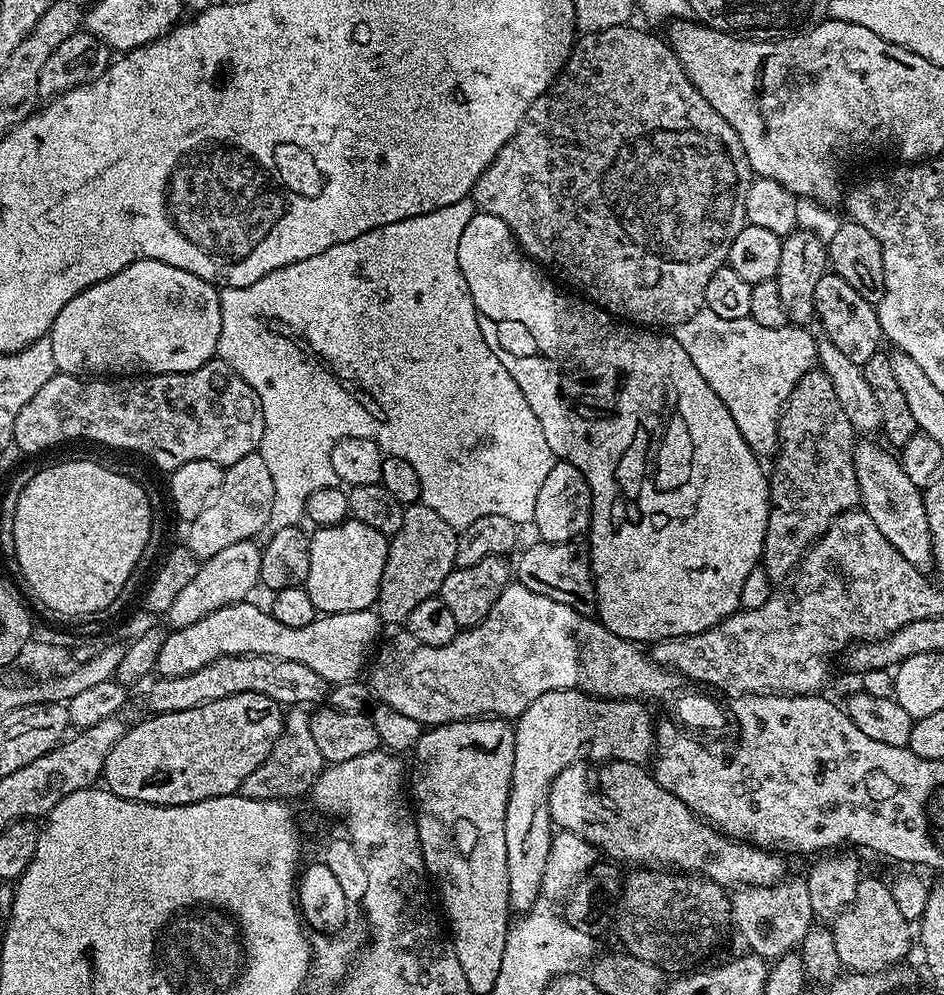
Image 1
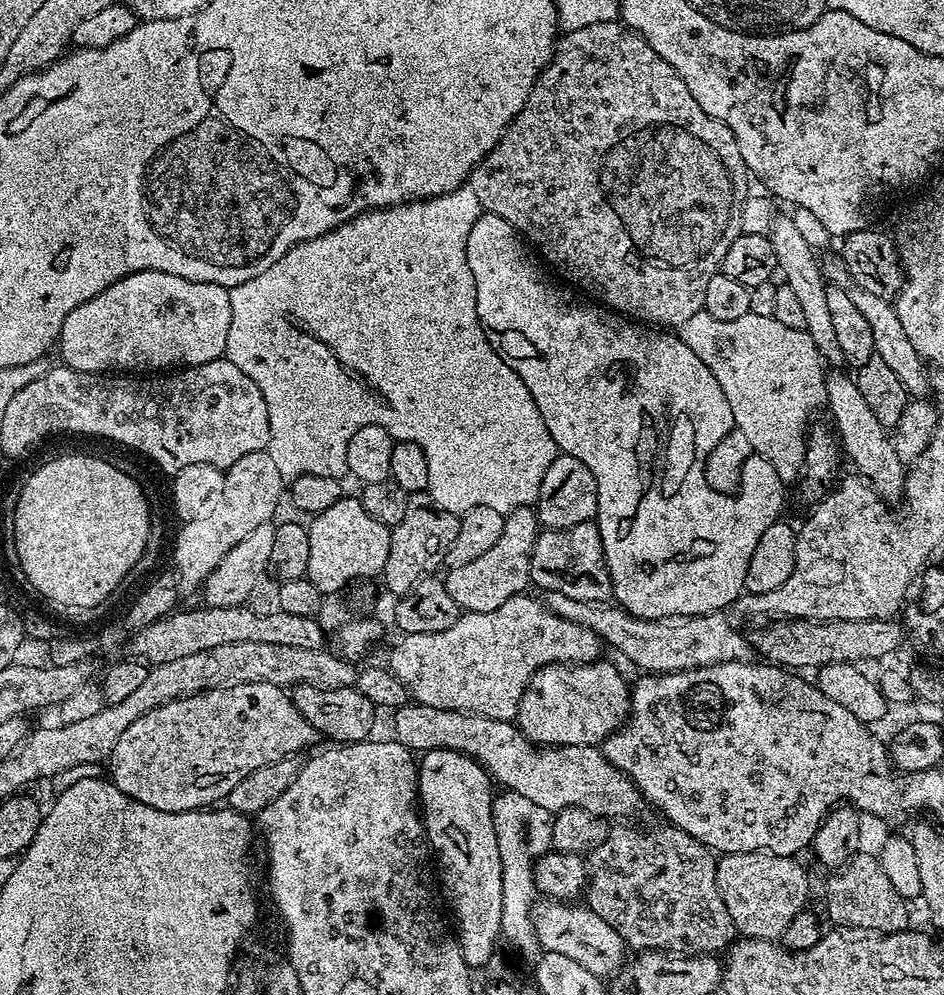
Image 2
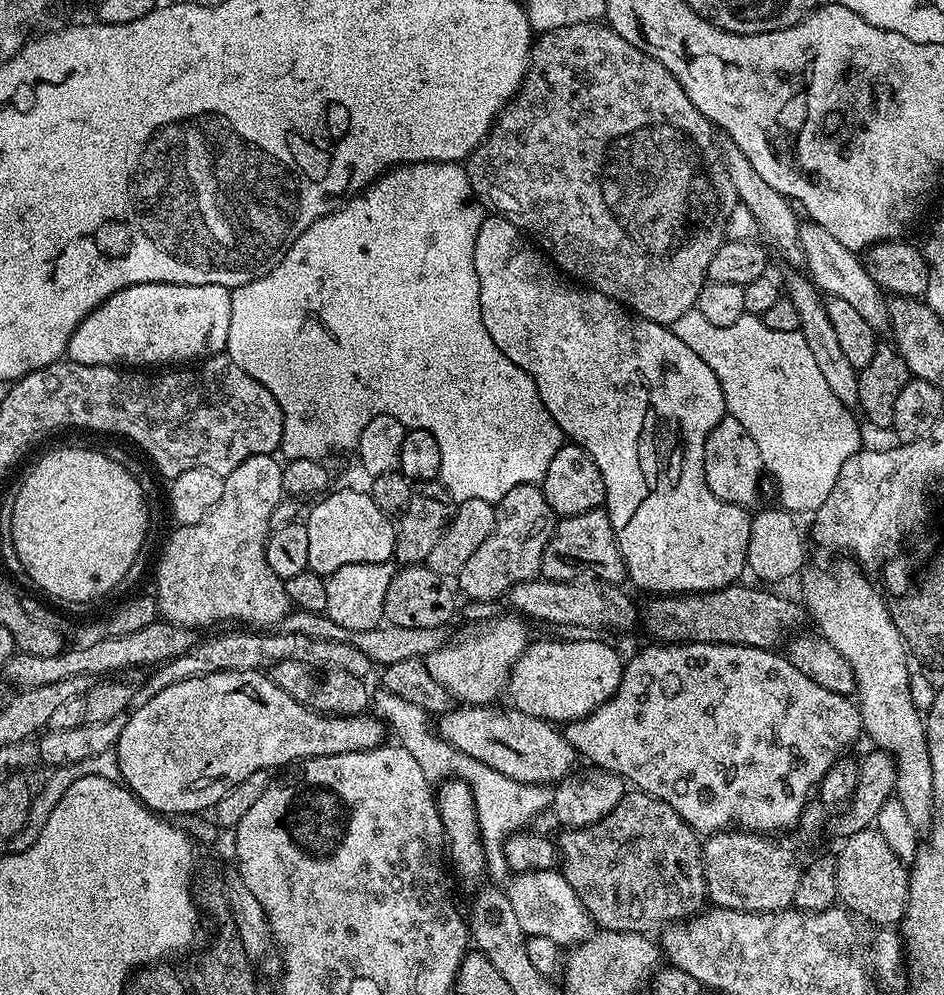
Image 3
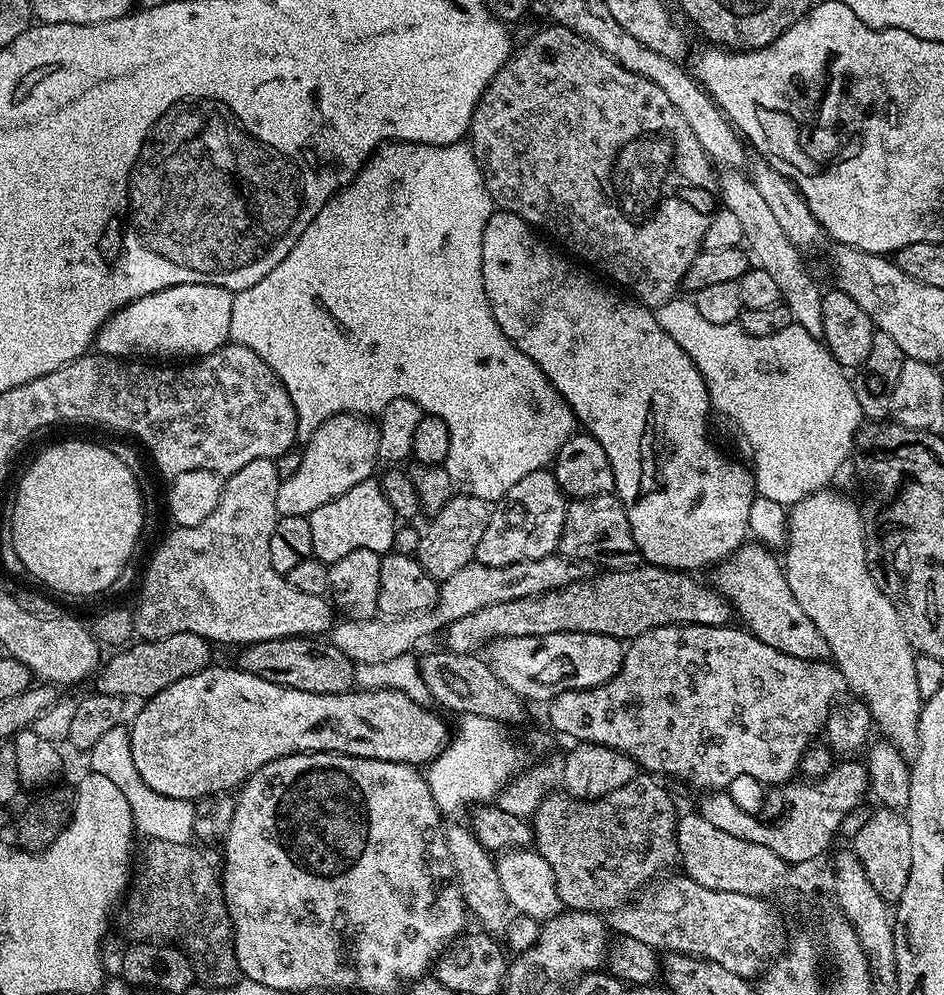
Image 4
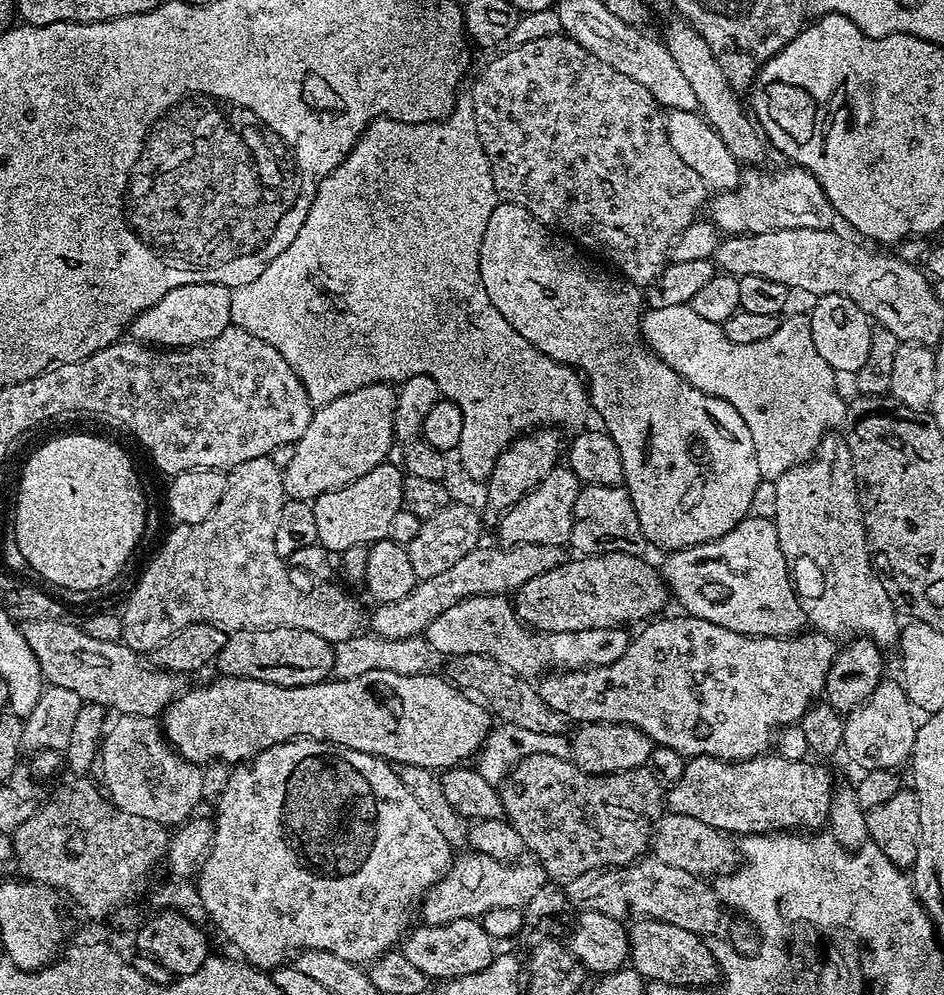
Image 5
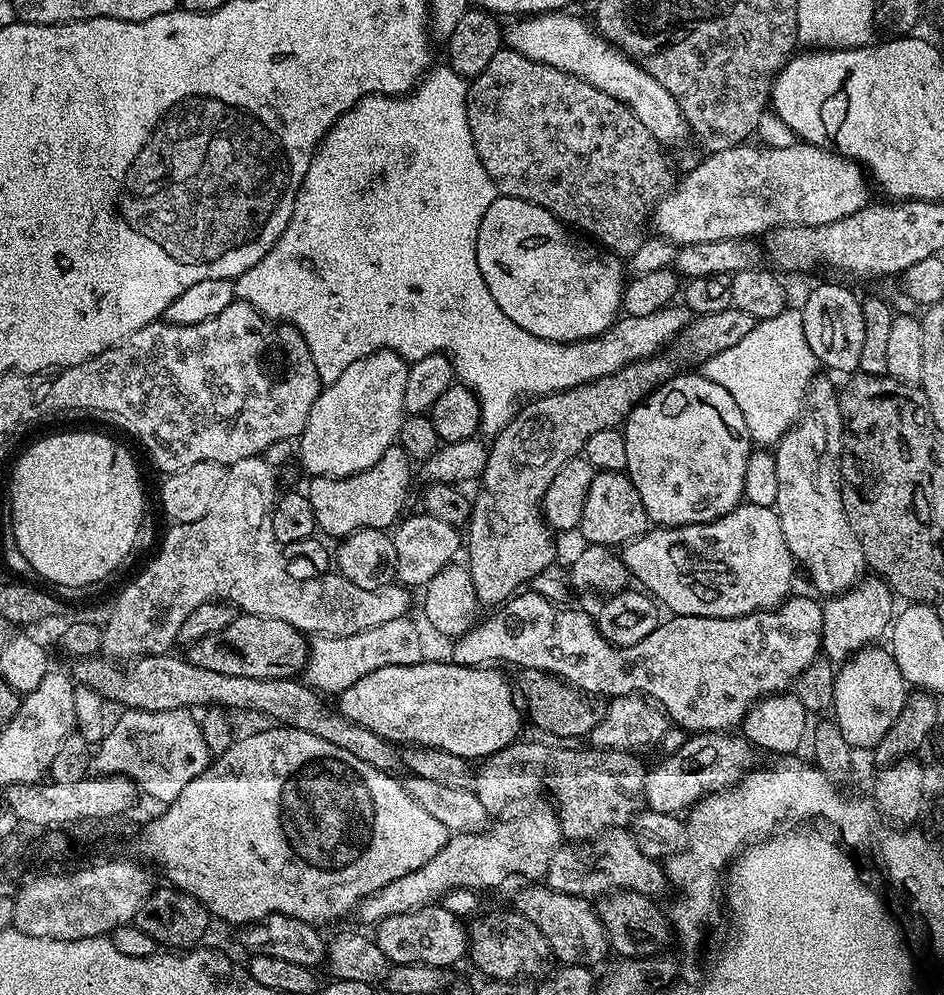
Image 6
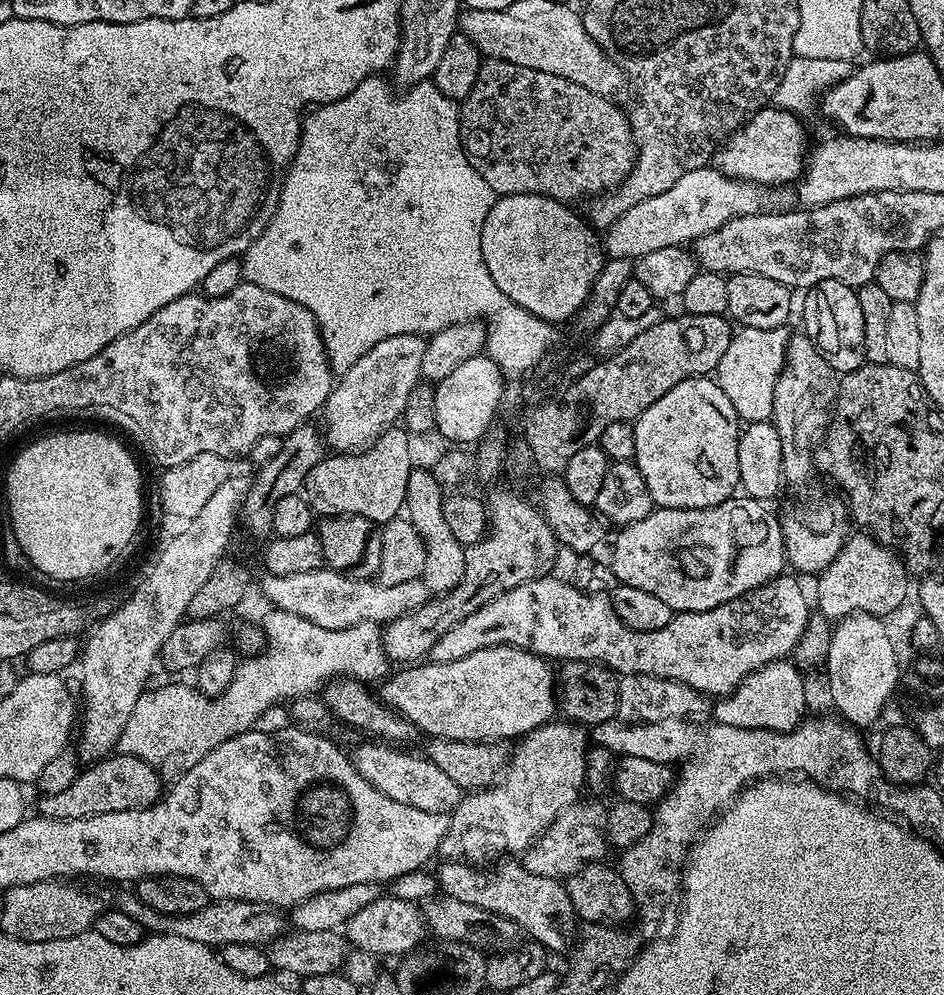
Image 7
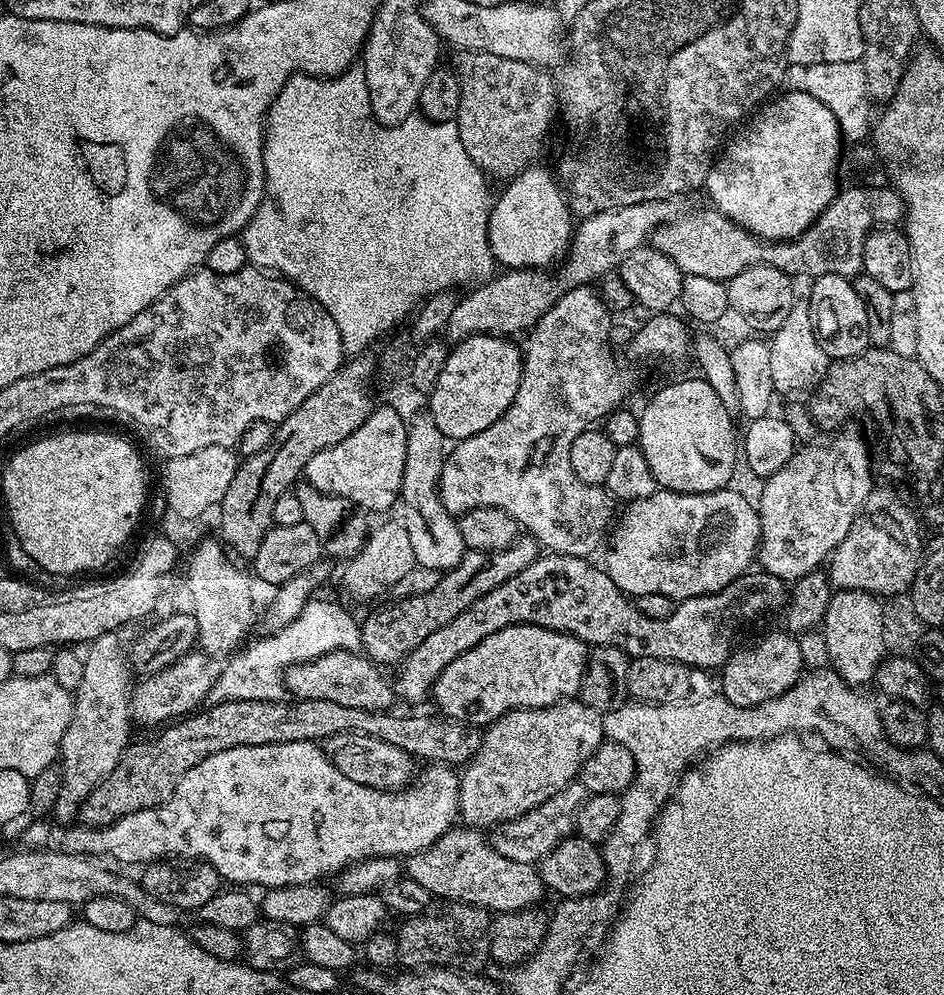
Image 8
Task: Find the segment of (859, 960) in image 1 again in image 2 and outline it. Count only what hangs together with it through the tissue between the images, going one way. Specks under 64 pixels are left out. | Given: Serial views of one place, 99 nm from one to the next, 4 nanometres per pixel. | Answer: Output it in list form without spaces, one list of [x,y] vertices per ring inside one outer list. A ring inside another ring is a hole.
[[[857,854],[835,874],[829,875],[826,904],[833,925],[848,930],[865,932],[903,932],[909,927],[909,905],[900,897],[898,890],[890,886],[879,859],[875,855]]]

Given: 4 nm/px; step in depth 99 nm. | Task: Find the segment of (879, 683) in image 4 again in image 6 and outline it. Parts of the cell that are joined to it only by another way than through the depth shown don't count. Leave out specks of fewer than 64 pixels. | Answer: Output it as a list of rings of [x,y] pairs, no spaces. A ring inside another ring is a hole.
[[[817,378],[808,389],[806,407],[799,420],[790,431],[774,446],[776,468],[778,472],[778,496],[776,513],[782,522],[782,534],[786,538],[786,546],[790,550],[793,561],[804,567],[808,580],[821,592],[824,598],[840,595],[848,588],[856,587],[865,575],[864,551],[850,526],[850,518],[846,518],[843,510],[842,490],[842,453],[845,439],[844,415],[840,409],[840,398],[837,385]]]

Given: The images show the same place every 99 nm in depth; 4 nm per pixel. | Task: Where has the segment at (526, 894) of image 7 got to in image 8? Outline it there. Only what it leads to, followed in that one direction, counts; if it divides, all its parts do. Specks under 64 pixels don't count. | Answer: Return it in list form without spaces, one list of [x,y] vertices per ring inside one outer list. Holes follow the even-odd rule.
[[[453,826],[446,834],[442,834],[421,852],[413,852],[402,864],[407,879],[418,882],[430,890],[433,898],[444,899],[444,902],[459,902],[461,904],[473,904],[479,908],[488,909],[489,913],[517,912],[523,908],[531,908],[539,905],[540,899],[546,896],[546,889],[539,871],[533,865],[514,862],[510,858],[502,858],[498,850],[492,848],[483,831],[467,826]]]

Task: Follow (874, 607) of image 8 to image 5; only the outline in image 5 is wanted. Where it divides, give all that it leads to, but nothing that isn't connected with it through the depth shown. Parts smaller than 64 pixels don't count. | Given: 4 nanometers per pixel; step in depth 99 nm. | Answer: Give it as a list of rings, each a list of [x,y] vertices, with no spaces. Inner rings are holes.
[[[881,679],[880,683],[864,697],[864,701],[844,720],[843,754],[849,756],[860,770],[873,768],[899,769],[900,763],[912,754],[918,720],[912,717],[914,707],[907,694],[894,679]]]

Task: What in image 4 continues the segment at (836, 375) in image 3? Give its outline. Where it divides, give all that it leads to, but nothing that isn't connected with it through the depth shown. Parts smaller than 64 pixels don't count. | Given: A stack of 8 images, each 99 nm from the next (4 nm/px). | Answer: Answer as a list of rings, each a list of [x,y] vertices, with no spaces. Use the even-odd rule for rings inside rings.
[[[740,170],[721,171],[718,176],[718,192],[722,197],[723,207],[730,209],[741,222],[747,251],[754,257],[758,267],[767,270],[774,277],[782,302],[790,310],[795,324],[802,326],[806,334],[817,338],[823,337],[822,298],[824,292],[816,285],[815,280],[800,261],[801,249],[796,248],[794,243],[786,238],[785,231],[778,226],[777,219],[766,206],[765,199],[755,190],[749,177]]]

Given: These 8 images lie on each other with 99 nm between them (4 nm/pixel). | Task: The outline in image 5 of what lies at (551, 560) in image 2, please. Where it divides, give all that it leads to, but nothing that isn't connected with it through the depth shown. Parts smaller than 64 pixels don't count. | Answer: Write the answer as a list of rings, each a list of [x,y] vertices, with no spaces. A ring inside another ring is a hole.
[[[583,485],[578,494],[578,502],[574,502],[574,522],[570,530],[571,547],[577,548],[580,556],[597,556],[607,552],[621,552],[631,556],[639,556],[646,548],[642,534],[642,526],[638,522],[638,510],[634,510],[634,502],[627,488],[614,486]]]

